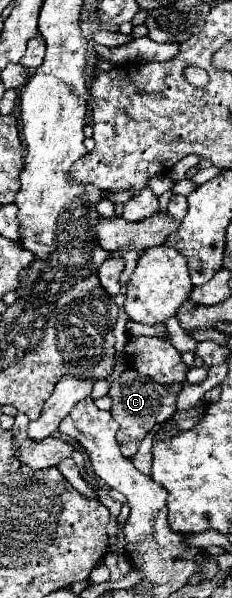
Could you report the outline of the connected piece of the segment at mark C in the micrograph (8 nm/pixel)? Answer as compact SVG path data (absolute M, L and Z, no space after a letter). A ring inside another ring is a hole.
M127 368L121 374L121 378L113 382L113 386L109 390L109 396L113 400L111 414L113 414L115 422L119 424L117 442L121 446L121 454L125 458L131 458L139 450L139 442L145 438L147 432L151 432L151 428L157 422L165 422L171 418L171 412L175 412L175 400L177 400L177 394L181 392L181 388L183 388L181 384L165 388L165 386L149 380L147 376L139 374L135 368Z

